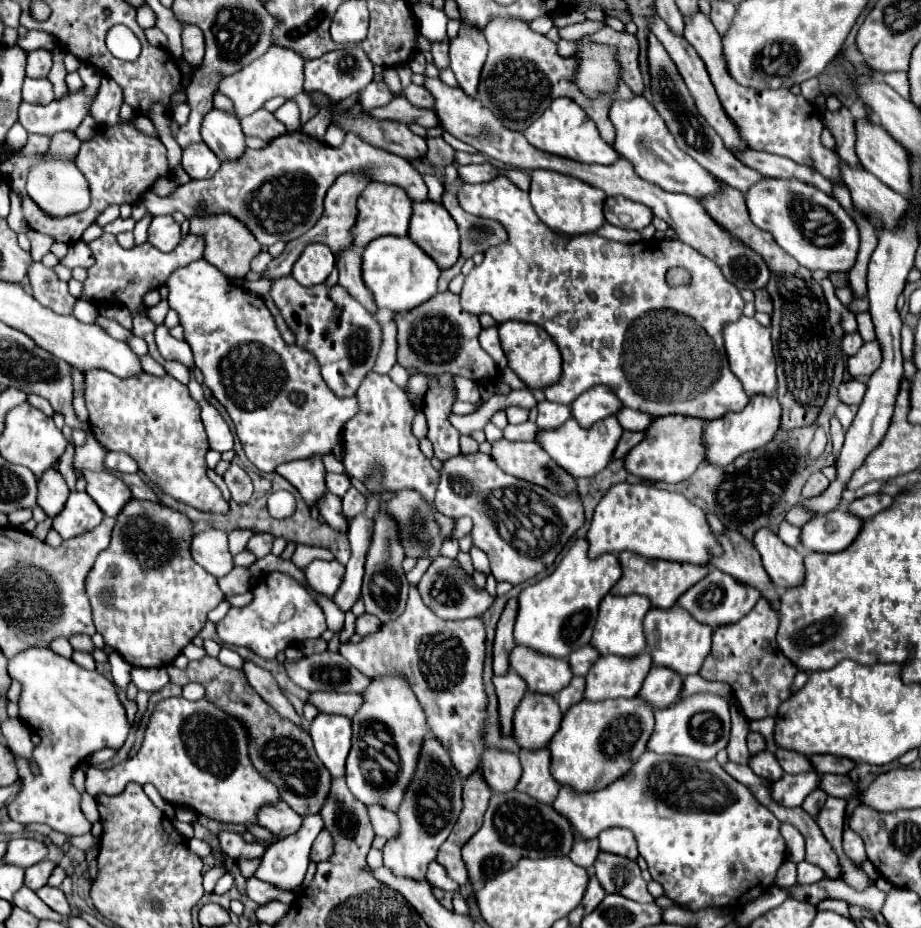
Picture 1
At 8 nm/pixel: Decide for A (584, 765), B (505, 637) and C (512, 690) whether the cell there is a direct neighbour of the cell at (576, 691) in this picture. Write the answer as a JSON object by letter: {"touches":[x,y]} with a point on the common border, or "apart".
{"A":{"touches":[573,704]},"B":"apart","C":"apart"}

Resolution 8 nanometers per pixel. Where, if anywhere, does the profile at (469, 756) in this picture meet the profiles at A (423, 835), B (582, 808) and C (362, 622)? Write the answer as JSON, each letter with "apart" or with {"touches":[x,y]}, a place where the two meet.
{"A":{"touches":[448,756]},"B":"apart","C":{"touches":[374,632]}}

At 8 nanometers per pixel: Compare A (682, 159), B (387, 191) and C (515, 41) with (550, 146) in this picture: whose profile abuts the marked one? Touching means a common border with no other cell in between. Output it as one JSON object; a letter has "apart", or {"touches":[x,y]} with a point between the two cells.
{"A":{"touches":[615,150]},"B":"apart","C":{"touches":[584,115]}}

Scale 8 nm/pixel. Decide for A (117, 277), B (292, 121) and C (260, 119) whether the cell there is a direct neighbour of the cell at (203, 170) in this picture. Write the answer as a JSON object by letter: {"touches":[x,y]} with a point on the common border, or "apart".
{"A":"apart","B":"apart","C":"apart"}

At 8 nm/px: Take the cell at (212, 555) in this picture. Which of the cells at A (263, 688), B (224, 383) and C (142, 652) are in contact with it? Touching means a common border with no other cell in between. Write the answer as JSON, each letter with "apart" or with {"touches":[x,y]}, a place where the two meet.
{"A":"apart","B":"apart","C":{"touches":[196,562]}}

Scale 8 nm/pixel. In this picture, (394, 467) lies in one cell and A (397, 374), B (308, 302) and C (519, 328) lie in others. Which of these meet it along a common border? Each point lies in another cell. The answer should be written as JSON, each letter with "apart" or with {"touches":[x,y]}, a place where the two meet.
{"A":{"touches":[395,383]},"B":{"touches":[361,381]},"C":"apart"}

